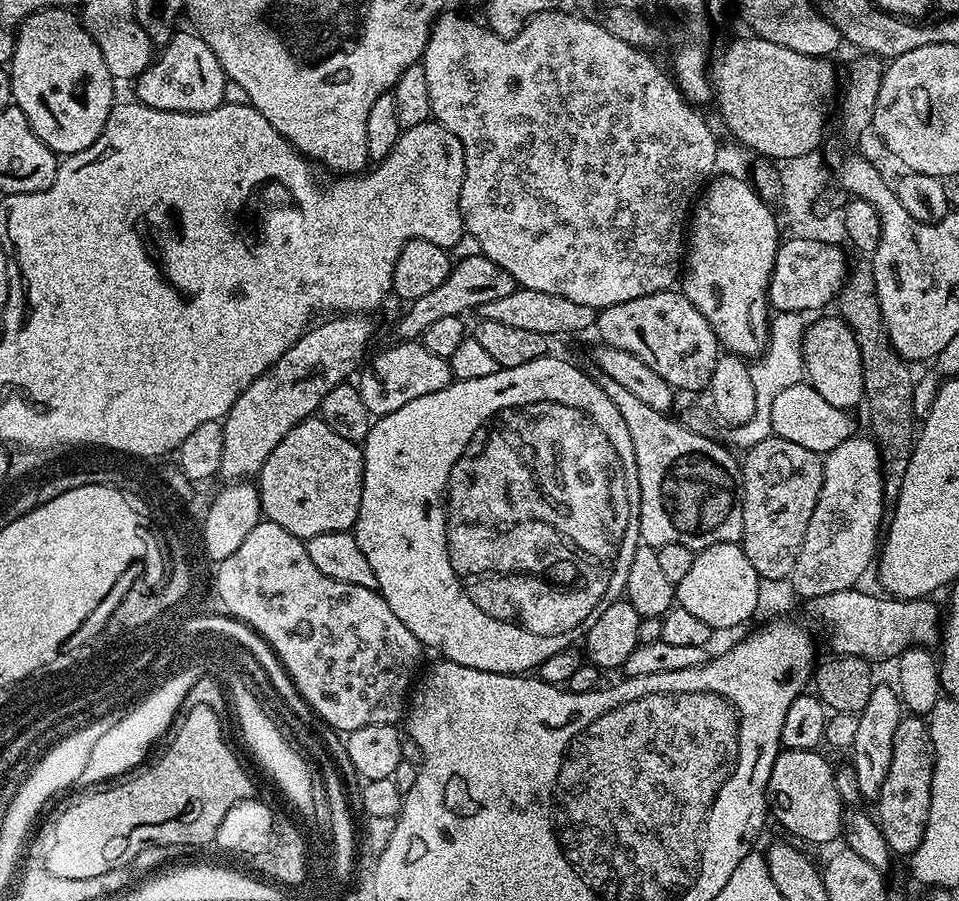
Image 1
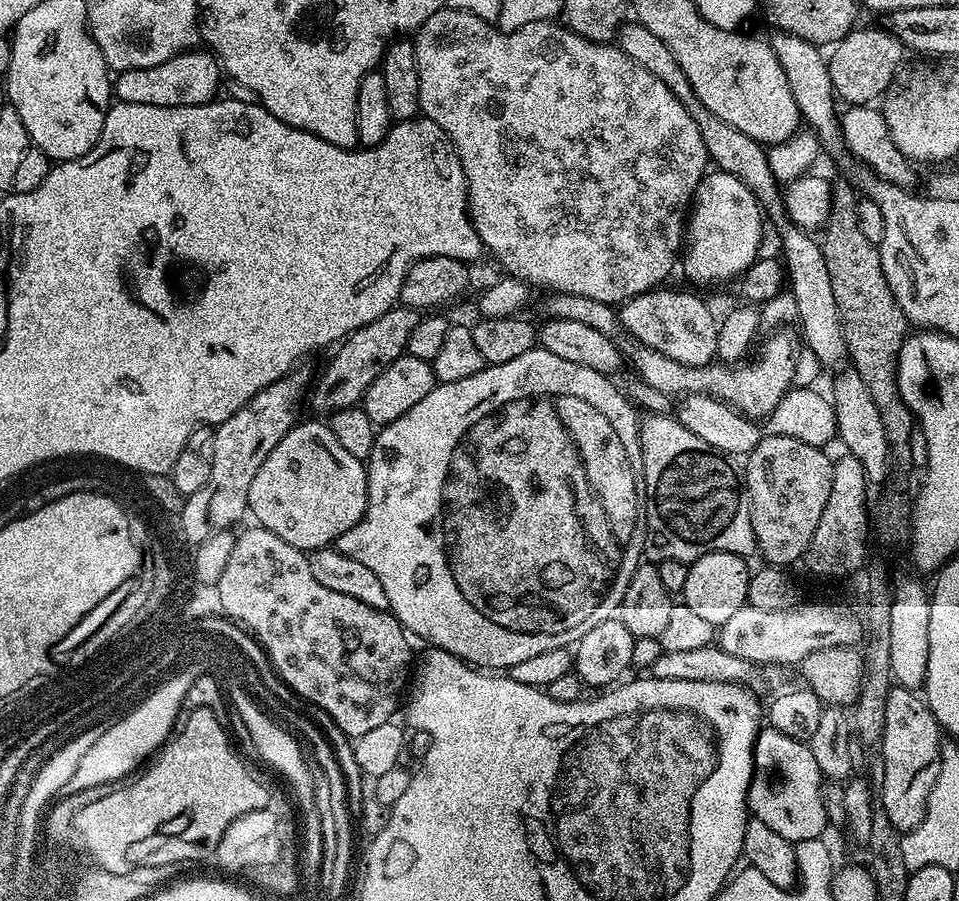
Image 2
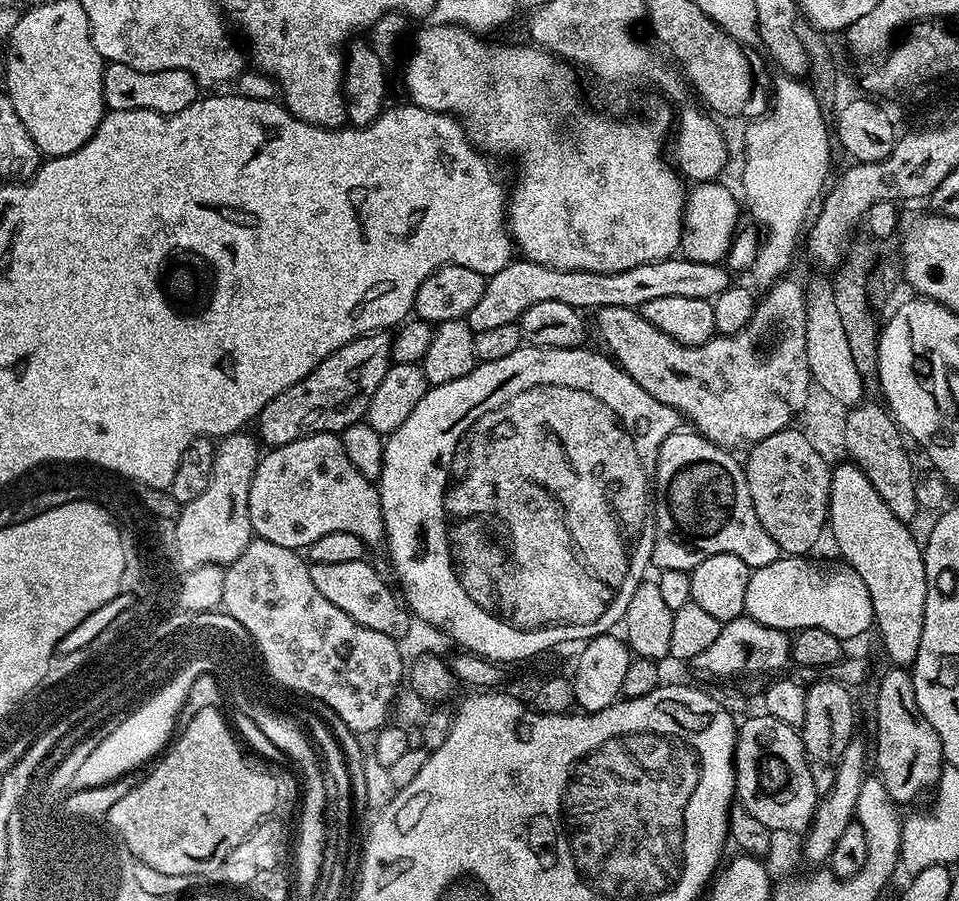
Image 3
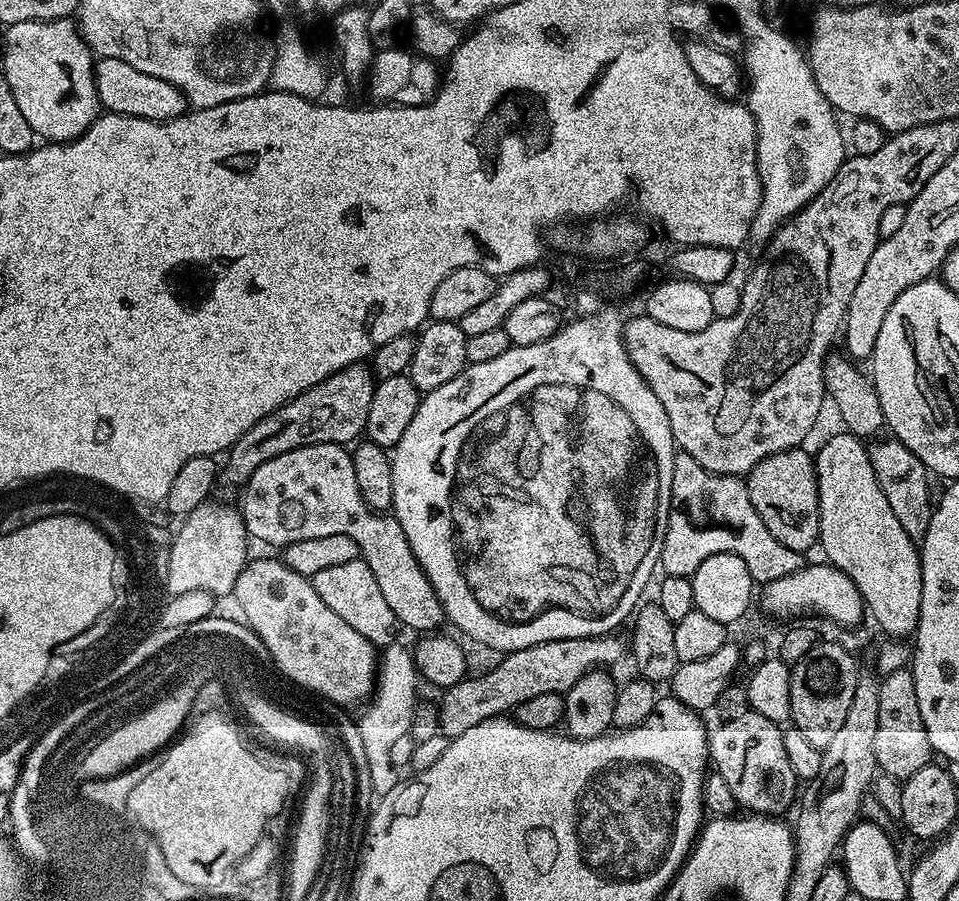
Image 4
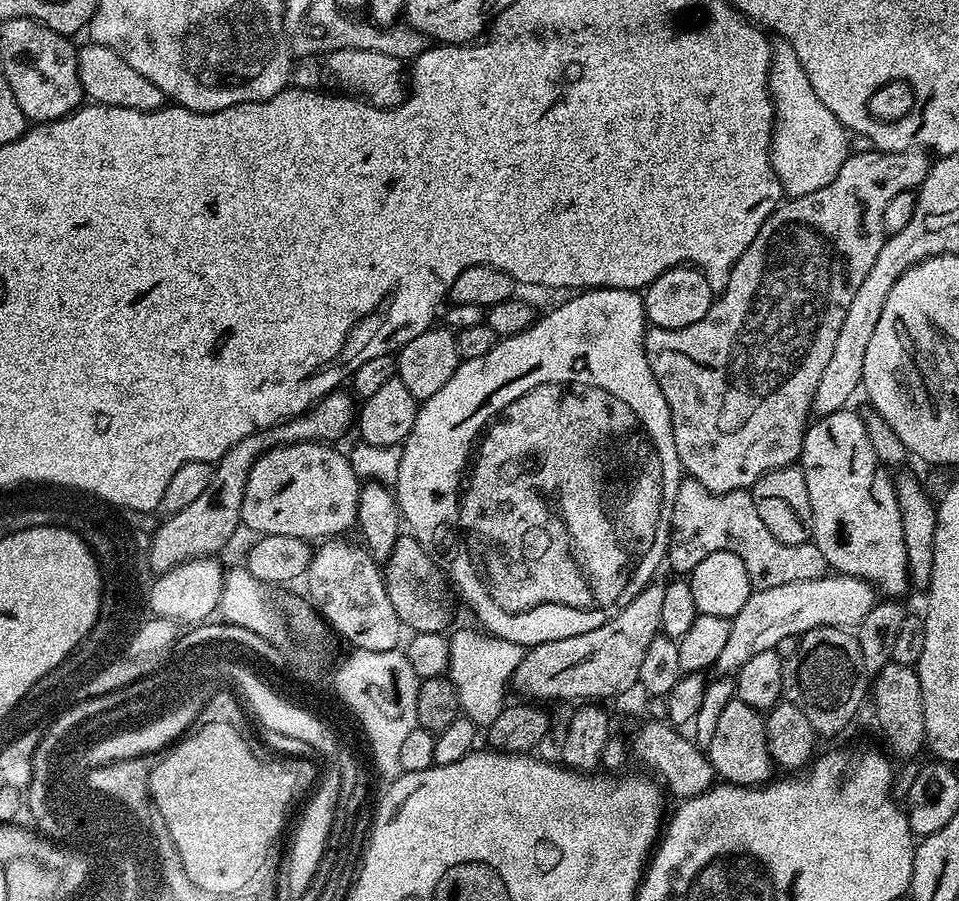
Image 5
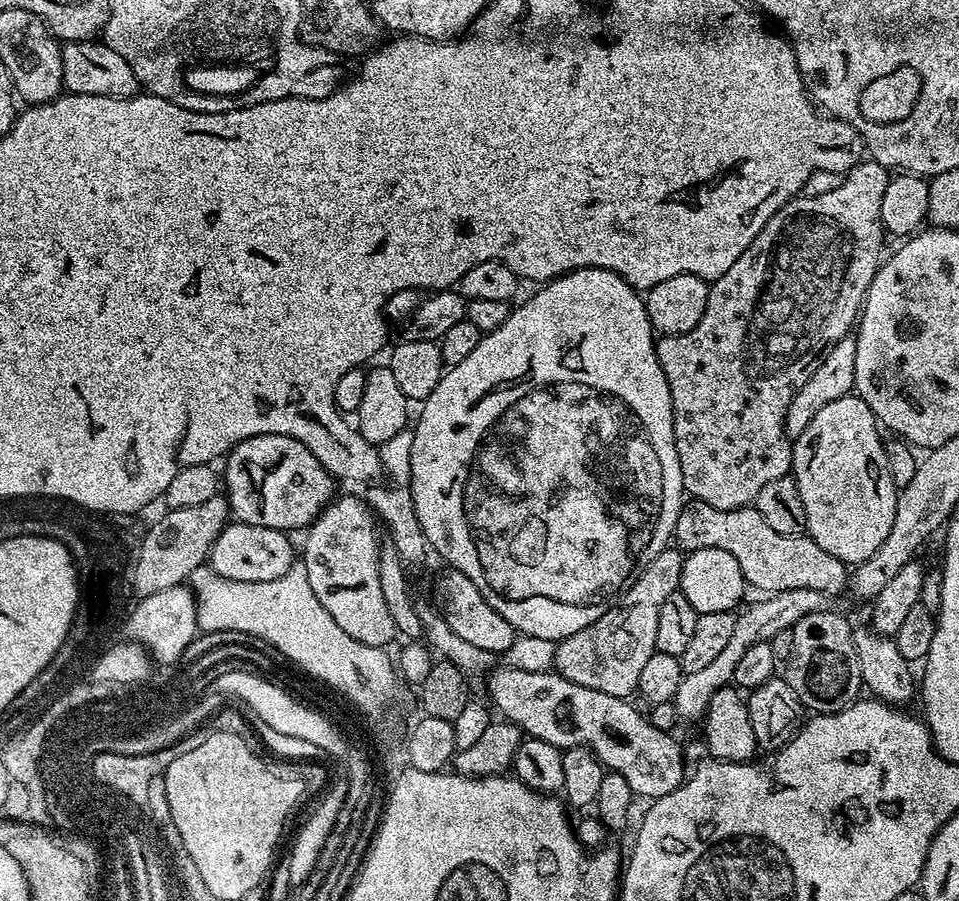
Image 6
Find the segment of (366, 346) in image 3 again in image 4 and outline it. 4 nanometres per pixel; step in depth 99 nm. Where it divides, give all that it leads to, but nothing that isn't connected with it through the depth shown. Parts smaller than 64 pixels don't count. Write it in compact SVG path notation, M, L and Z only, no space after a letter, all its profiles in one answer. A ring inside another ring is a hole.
M361 362L330 374L330 378L318 382L318 386L310 386L310 390L254 422L254 426L232 444L226 453L228 461L219 469L219 483L228 488L243 489L262 462L270 462L270 458L278 458L278 454L286 454L286 450L298 450L304 444L348 446L359 441L364 436L366 414L370 414L370 398L374 398L376 385L371 367Z

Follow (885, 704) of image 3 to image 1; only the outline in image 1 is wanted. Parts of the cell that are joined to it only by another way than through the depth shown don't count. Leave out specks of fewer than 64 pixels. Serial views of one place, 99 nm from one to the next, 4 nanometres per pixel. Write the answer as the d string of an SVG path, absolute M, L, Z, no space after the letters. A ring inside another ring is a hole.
M904 714L895 731L890 768L882 783L881 794L874 801L875 819L886 838L888 849L897 857L911 857L924 838L931 806L933 763L932 739L928 736L925 717Z

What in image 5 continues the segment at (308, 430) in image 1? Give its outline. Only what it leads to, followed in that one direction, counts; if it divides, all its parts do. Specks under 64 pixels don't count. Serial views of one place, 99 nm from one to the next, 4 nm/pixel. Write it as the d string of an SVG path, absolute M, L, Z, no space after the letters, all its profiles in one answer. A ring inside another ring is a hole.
M328 442L287 444L260 455L250 470L250 478L246 478L246 498L242 498L240 515L243 527L260 536L302 538L309 542L336 538L348 527L351 529L356 523L362 480L351 468L349 457L336 448L339 447ZM410 534L400 535L394 542L394 550L390 550L390 558L383 561L382 571L390 606L394 606L394 614L398 614L401 625L407 631L409 628L409 633L444 634L453 627L452 596L454 600L454 592L450 587L450 581L444 571L436 565L434 558L430 558L430 554L422 550L422 546L414 537Z

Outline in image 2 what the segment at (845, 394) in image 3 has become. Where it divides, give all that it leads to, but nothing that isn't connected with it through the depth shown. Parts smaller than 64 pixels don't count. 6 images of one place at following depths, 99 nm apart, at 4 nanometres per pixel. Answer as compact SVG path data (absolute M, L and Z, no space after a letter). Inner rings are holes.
M635 18L621 23L618 29L618 46L638 66L642 66L649 74L654 74L658 82L663 82L666 90L686 106L686 114L698 122L698 134L702 134L702 142L708 151L708 159L721 172L734 174L754 194L761 213L776 227L780 240L784 243L784 256L782 263L786 269L786 284L797 303L798 325L804 335L806 348L813 352L814 357L821 365L845 363L846 353L843 338L840 335L838 311L834 304L833 289L830 287L830 277L826 270L826 259L823 258L821 245L815 240L808 240L809 233L792 220L788 219L787 210L784 206L784 192L781 181L776 179L770 170L768 153L765 145L758 143L754 138L746 138L742 130L734 130L730 122L722 122L718 114L710 114L706 106L694 94L690 86L690 78L682 74L682 66L674 58L670 46L662 42L662 38L655 36L651 30L646 30Z

